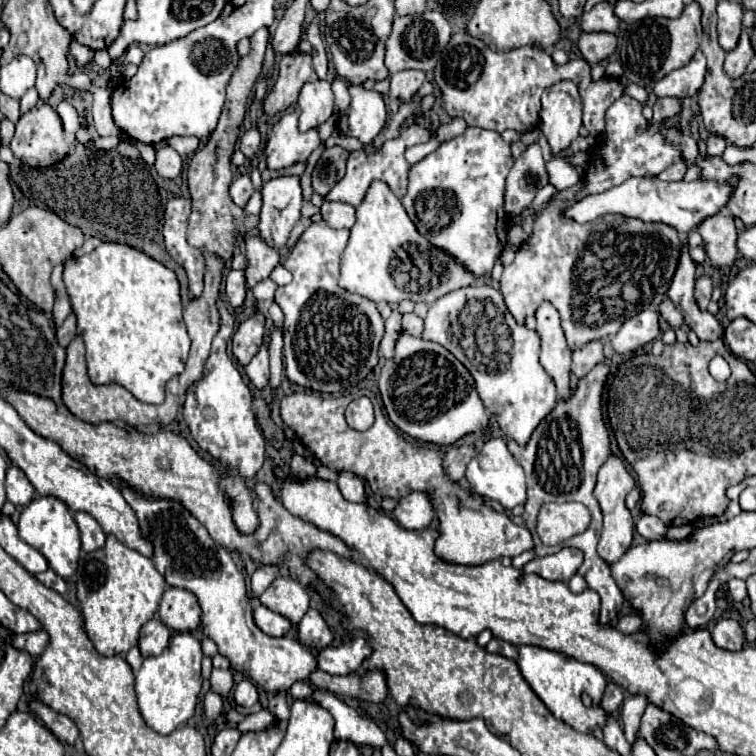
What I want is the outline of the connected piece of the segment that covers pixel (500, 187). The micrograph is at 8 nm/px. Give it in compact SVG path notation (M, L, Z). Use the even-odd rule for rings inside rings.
M467 127L463 135L441 143L437 151L433 151L431 155L427 155L409 169L409 191L401 199L407 215L415 223L417 231L433 247L447 251L447 255L451 255L457 263L463 263L463 267L467 267L467 271L471 271L475 277L489 279L493 265L505 247L505 241L501 241L501 233L507 229L503 195L511 163L513 163L511 149L509 145L505 145L497 131Z

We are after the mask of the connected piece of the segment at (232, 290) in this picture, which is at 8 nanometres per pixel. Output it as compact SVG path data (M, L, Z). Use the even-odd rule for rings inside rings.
M229 271L229 275L225 277L225 293L227 293L231 307L239 309L245 303L247 285L245 285L245 273L243 271Z

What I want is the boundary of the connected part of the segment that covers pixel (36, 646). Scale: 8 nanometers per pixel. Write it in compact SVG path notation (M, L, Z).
M37 631L37 633L25 633L25 635L17 635L15 637L15 645L21 649L27 649L27 653L31 657L39 657L45 647L49 643L49 635L45 631Z

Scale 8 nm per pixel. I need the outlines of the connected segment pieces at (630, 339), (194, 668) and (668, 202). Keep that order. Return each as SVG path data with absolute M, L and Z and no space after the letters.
M641 311L639 315L635 315L633 319L629 319L627 323L623 323L623 327L619 329L619 333L611 339L611 347L615 349L615 353L633 353L641 347L645 347L647 343L651 343L653 339L659 337L659 315L657 311Z
M175 633L161 655L145 657L141 669L135 673L137 705L145 723L159 735L169 735L185 725L193 713L201 691L201 643L191 633Z
M631 177L625 183L599 193L599 195L587 195L573 207L565 211L567 217L575 219L577 223L587 223L595 221L597 217L605 213L619 213L625 217L637 217L645 223L657 221L657 223L667 223L675 227L679 233L689 233L703 223L703 219L717 215L721 209L725 209L727 199L731 199L731 191L735 191L735 179L727 179L727 183L715 183L707 179L699 181L677 181L677 183L667 183L657 177Z

